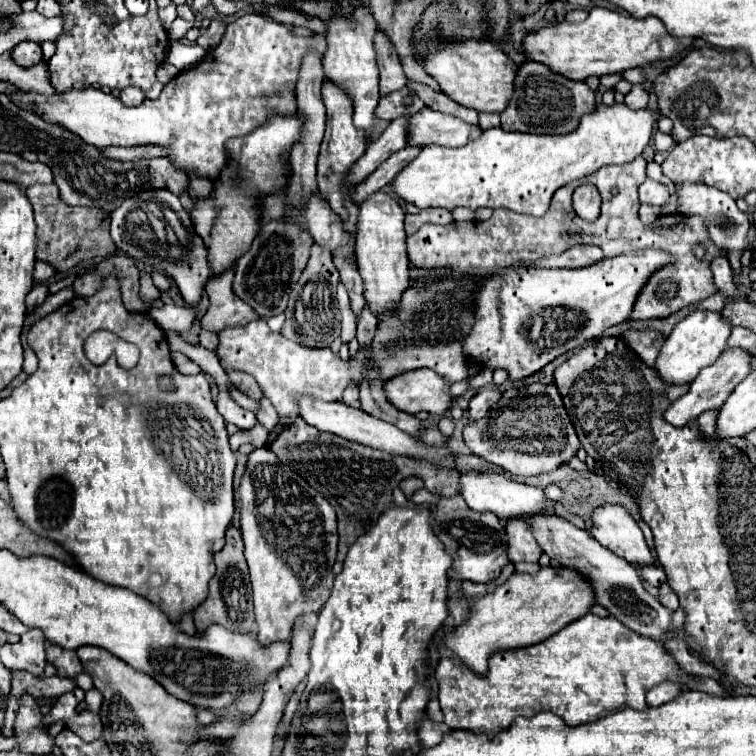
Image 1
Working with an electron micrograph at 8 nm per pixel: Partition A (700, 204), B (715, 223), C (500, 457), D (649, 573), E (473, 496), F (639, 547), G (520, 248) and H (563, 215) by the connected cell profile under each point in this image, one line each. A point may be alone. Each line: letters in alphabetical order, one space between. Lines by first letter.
A B
C
D
E
F
G H

